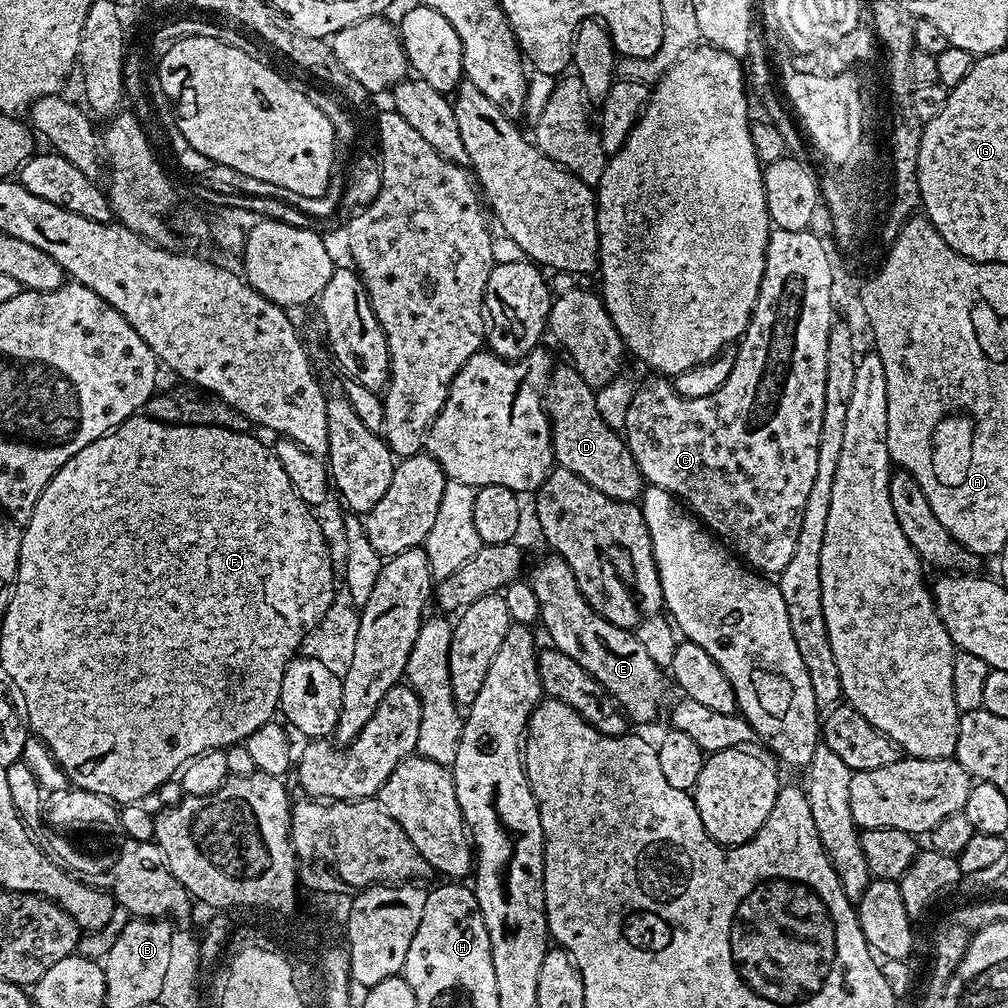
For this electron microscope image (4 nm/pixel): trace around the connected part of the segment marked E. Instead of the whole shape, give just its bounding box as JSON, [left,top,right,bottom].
[530,558,668,725]

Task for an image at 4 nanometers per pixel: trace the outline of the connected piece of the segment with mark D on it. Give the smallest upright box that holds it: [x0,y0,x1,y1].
[546,363,646,500]

